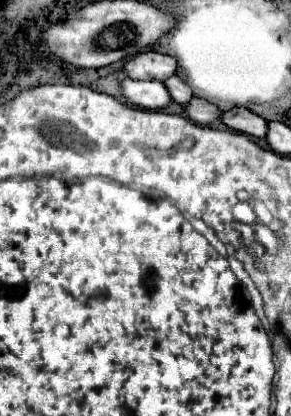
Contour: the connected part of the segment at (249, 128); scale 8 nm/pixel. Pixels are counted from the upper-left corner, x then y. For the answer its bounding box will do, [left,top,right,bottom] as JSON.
[220,108,266,138]

